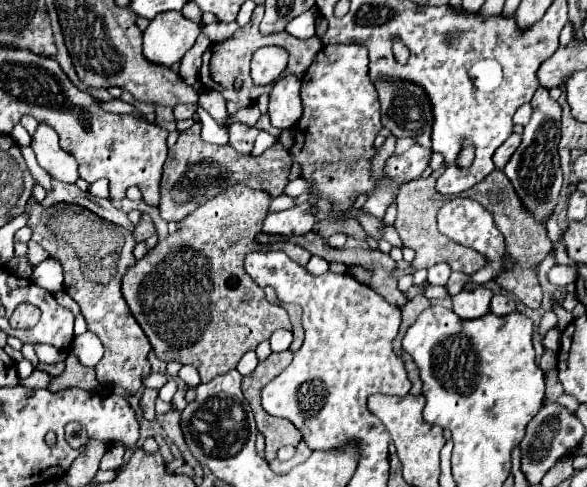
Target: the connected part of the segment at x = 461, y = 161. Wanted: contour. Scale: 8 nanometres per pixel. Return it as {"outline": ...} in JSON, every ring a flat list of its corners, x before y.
{"outline":[[465,140,462,145,462,150,457,157,457,164,461,167,469,167,474,159,474,146,470,140]]}

